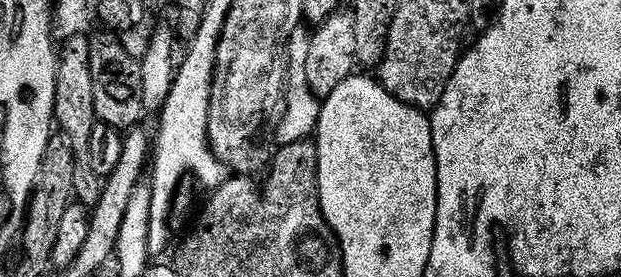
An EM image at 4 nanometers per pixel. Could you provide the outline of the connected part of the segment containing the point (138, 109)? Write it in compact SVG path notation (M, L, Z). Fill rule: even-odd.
M98 29L95 35L89 36L90 41L90 72L92 73L92 101L96 101L96 117L99 123L106 123L109 127L117 127L125 133L131 127L139 126L143 122L142 115L147 114L144 105L144 81L142 80L142 64L135 56L120 45L120 41L112 31Z

